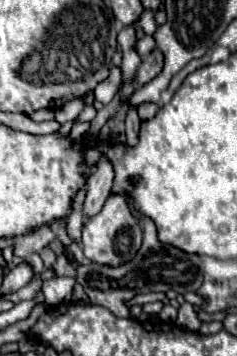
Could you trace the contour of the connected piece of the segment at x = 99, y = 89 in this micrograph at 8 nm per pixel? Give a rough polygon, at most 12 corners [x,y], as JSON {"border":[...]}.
{"border":[[111,65],[107,80],[93,90],[103,105],[112,101],[122,81],[119,67]]}

